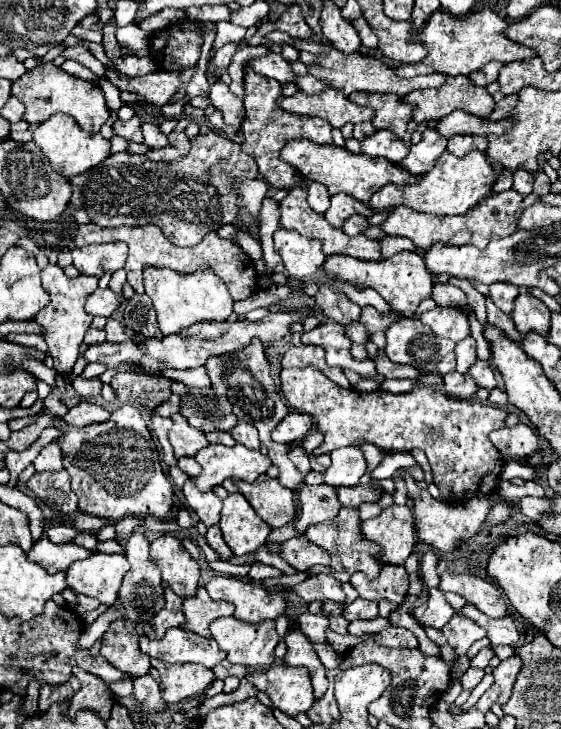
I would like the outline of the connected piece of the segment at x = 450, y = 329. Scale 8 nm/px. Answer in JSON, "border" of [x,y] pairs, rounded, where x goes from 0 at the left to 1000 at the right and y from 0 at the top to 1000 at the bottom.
{"border":[[[774,422],[749,433],[749,442],[759,444],[777,461],[820,469],[838,461],[834,453],[834,433],[813,422]]]}

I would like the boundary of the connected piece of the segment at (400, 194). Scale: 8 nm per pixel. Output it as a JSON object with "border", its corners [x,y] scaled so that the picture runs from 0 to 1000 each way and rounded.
{"border":[[[791,209],[777,222],[777,228],[749,241],[749,250],[720,252],[720,255],[688,252],[660,272],[656,280],[670,291],[695,288],[702,283],[727,283],[734,288],[759,294],[784,294],[784,296],[827,294],[863,272],[877,269],[881,247],[884,247],[881,230],[859,209],[838,209],[827,217],[813,217],[802,209]]]}

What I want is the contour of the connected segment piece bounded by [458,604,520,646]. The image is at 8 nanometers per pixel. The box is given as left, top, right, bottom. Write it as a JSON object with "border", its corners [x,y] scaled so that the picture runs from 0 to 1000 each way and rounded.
{"border":[[[831,829],[816,842],[841,848],[848,856],[856,856],[866,867],[870,867],[870,878],[873,886],[891,886],[891,883],[906,883],[906,886],[920,886],[923,883],[923,864],[916,859],[913,845],[898,845],[895,850],[881,850],[866,842],[859,842],[848,831]]]}

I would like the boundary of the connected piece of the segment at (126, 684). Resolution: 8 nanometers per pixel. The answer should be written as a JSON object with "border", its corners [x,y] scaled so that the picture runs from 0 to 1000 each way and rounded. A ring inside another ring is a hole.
{"border":[[[226,930],[193,938],[196,948],[210,955],[234,955],[237,952],[237,936]]]}

